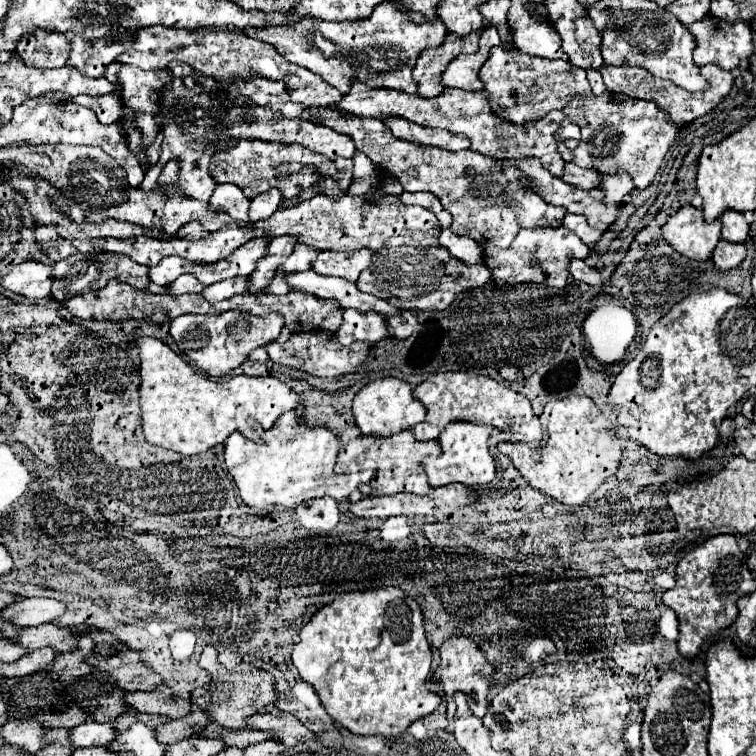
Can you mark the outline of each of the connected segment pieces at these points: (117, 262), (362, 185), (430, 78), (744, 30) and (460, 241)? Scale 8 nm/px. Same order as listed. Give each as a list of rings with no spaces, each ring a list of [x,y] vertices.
[[[96,253],[90,259],[62,259],[54,265],[52,271],[52,281],[54,281],[54,293],[58,293],[58,301],[66,301],[74,295],[82,295],[88,291],[96,291],[98,287],[104,287],[110,279],[118,279],[122,283],[130,283],[136,289],[148,289],[150,285],[150,277],[148,277],[148,269],[144,265],[136,265],[136,261],[132,261],[130,257],[118,255],[118,253]]]
[[[354,155],[354,183],[348,189],[348,195],[364,195],[378,187],[378,167],[364,155]]]
[[[486,27],[476,29],[476,33],[468,33],[468,37],[456,37],[454,33],[446,33],[446,39],[436,49],[424,49],[420,53],[412,75],[418,81],[418,95],[422,97],[436,97],[444,91],[440,83],[440,75],[446,65],[460,53],[476,53],[478,39]]]
[[[714,15],[691,24],[688,29],[700,47],[704,61],[720,65],[722,69],[734,69],[742,59],[752,55],[752,33],[748,23],[728,23]]]
[[[446,229],[446,231],[442,231],[440,233],[440,237],[438,237],[438,243],[442,245],[442,247],[446,247],[450,253],[456,253],[456,255],[460,255],[460,259],[464,261],[464,263],[476,263],[476,261],[480,261],[482,259],[482,247],[476,243],[476,241],[472,241],[472,239],[464,239],[464,237],[458,237],[458,235],[454,235],[450,229]]]

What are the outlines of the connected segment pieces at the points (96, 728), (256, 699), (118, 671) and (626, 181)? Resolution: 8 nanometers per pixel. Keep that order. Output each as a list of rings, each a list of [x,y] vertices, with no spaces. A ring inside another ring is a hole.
[[[88,721],[82,723],[78,727],[74,727],[70,731],[72,737],[72,745],[78,749],[82,747],[96,747],[96,745],[108,745],[108,741],[112,741],[112,737],[116,735],[116,729],[112,723],[96,723],[96,721]]]
[[[206,647],[200,657],[200,665],[210,671],[212,681],[208,685],[192,691],[192,703],[196,707],[200,707],[202,711],[206,711],[212,721],[216,721],[228,729],[248,729],[248,717],[252,713],[256,713],[256,709],[266,709],[266,705],[274,707],[274,703],[278,701],[274,675],[264,669],[254,667],[252,663],[240,663],[234,669],[224,669],[216,661],[212,647]],[[266,697],[268,697],[268,701],[266,701]]]
[[[124,649],[112,657],[98,655],[88,661],[96,667],[96,671],[108,671],[124,691],[154,691],[164,685],[162,677],[152,673],[134,649]]]
[[[600,173],[600,191],[604,191],[604,203],[614,203],[620,205],[624,197],[634,189],[634,183],[628,173]]]

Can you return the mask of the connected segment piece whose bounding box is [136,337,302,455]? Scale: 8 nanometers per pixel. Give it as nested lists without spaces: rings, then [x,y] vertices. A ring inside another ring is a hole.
[[[138,337],[136,339],[136,349],[140,353],[140,423],[146,435],[146,441],[152,445],[160,445],[164,449],[172,449],[184,455],[194,455],[194,453],[204,453],[220,443],[224,443],[230,433],[242,431],[248,437],[254,437],[252,423],[260,423],[264,429],[270,429],[274,421],[290,411],[298,409],[302,405],[300,397],[280,379],[276,377],[248,377],[248,375],[236,375],[230,379],[212,379],[204,373],[196,373],[186,361],[170,349],[164,341],[156,337]]]

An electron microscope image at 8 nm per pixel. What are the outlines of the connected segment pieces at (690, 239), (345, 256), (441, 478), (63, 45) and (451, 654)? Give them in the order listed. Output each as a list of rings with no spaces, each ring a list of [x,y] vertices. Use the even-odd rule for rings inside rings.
[[[684,205],[668,217],[662,227],[662,237],[678,253],[704,261],[712,257],[712,251],[720,241],[720,227],[720,221],[704,221],[704,215],[694,205]]]
[[[356,249],[356,251],[320,251],[312,263],[312,269],[322,275],[336,275],[348,281],[356,281],[360,271],[368,267],[372,257],[372,249]]]
[[[452,421],[446,425],[444,433],[438,437],[442,445],[440,457],[424,459],[424,471],[432,487],[448,483],[464,483],[468,487],[480,487],[496,477],[496,463],[488,449],[488,437],[492,433],[490,425],[474,425],[472,421]]]
[[[36,29],[26,39],[20,41],[16,53],[26,65],[32,67],[62,67],[70,53],[70,43],[62,33],[48,33],[44,29]]]
[[[452,635],[440,647],[440,665],[434,671],[434,681],[442,683],[444,693],[450,697],[456,691],[464,691],[468,695],[468,705],[476,717],[486,713],[486,695],[488,695],[488,681],[486,677],[492,673],[492,665],[486,661],[484,651],[470,635]]]

